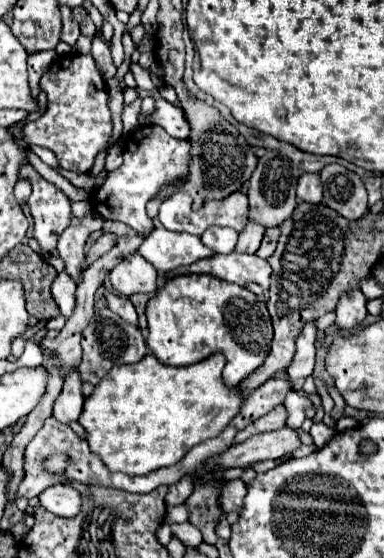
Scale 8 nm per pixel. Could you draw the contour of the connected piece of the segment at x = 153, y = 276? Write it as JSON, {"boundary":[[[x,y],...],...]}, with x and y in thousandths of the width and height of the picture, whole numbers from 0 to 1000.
{"boundary":[[[362,453],[326,461],[305,478],[294,478],[284,500],[299,522],[326,532],[346,525],[398,525],[409,518],[409,486],[404,478],[388,478]]]}

